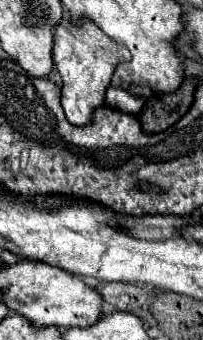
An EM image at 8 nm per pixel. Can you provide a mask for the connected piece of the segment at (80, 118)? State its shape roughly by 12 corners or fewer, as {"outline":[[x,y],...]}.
{"outline":[[95,24],[55,28],[61,104],[87,126],[105,104],[113,68],[129,60]]}

